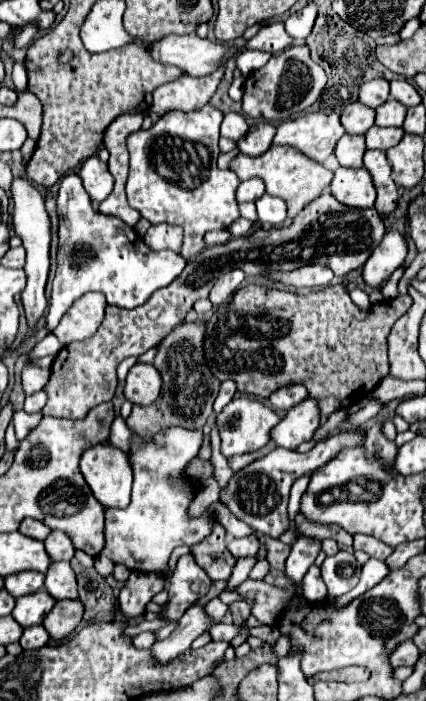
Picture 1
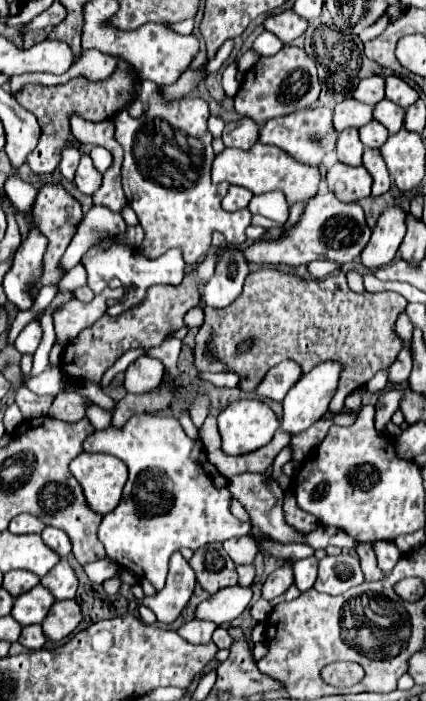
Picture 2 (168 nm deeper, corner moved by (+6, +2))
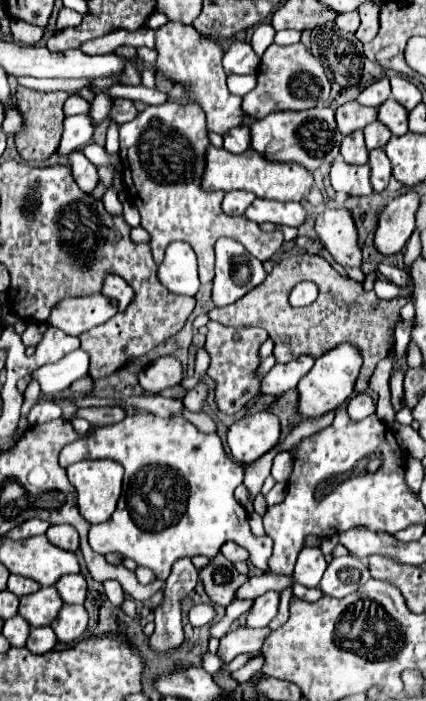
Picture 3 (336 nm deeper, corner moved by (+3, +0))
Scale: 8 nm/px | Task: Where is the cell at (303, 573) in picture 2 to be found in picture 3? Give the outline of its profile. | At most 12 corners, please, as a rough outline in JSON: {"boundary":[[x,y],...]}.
{"boundary":[[321,548],[299,552],[295,582],[317,588],[327,562]]}

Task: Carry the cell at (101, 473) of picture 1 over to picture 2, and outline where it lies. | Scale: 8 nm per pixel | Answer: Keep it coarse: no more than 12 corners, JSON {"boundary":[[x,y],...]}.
{"boundary":[[82,452],[70,472],[88,506],[120,504],[128,468],[110,454]]}

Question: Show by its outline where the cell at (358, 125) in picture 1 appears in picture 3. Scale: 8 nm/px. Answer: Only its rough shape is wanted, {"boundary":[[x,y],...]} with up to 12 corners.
{"boundary":[[347,102],[337,108],[343,136],[377,120],[377,110]]}

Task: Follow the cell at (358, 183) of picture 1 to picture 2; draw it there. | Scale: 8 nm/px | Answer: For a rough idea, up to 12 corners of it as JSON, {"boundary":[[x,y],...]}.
{"boundary":[[334,164],[326,184],[342,202],[370,196],[372,176],[362,166]]}

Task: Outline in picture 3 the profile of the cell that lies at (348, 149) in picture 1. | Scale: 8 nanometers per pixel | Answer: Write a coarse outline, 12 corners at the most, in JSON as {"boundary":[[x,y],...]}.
{"boundary":[[361,130],[343,138],[341,156],[347,164],[367,164]]}

